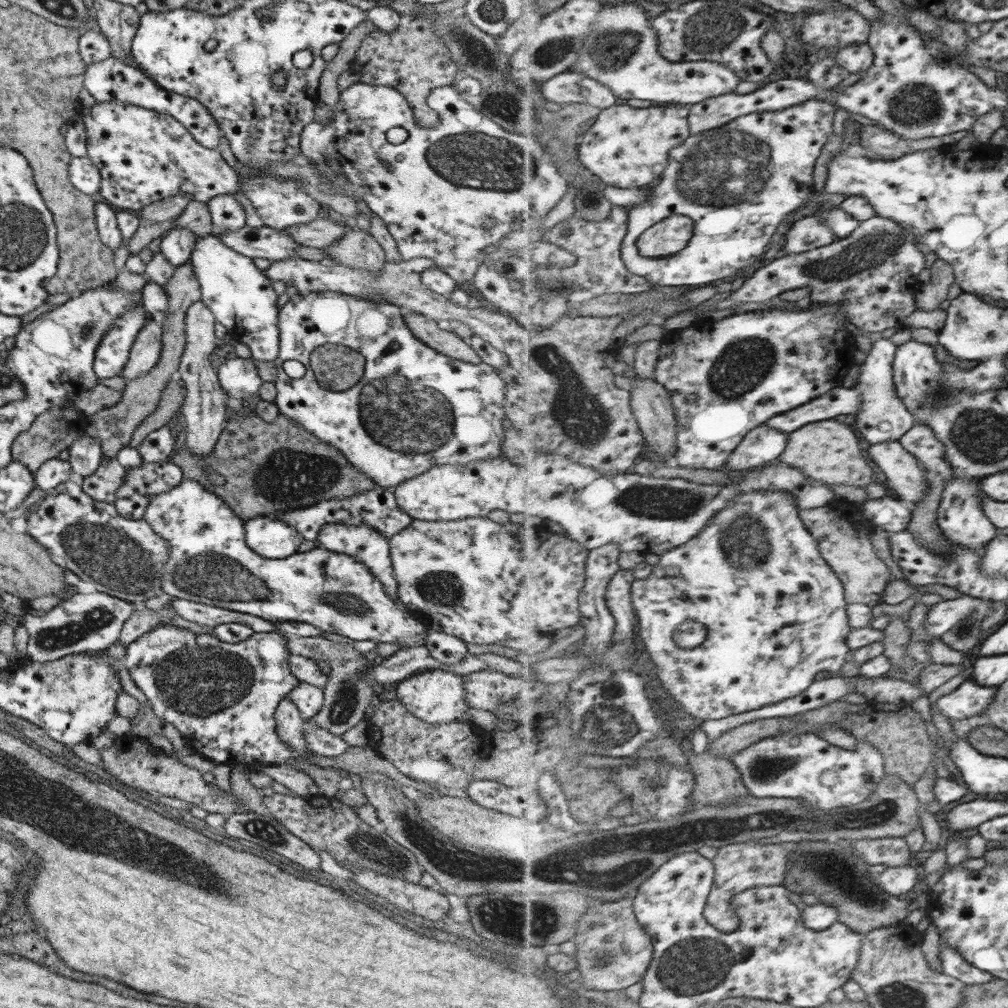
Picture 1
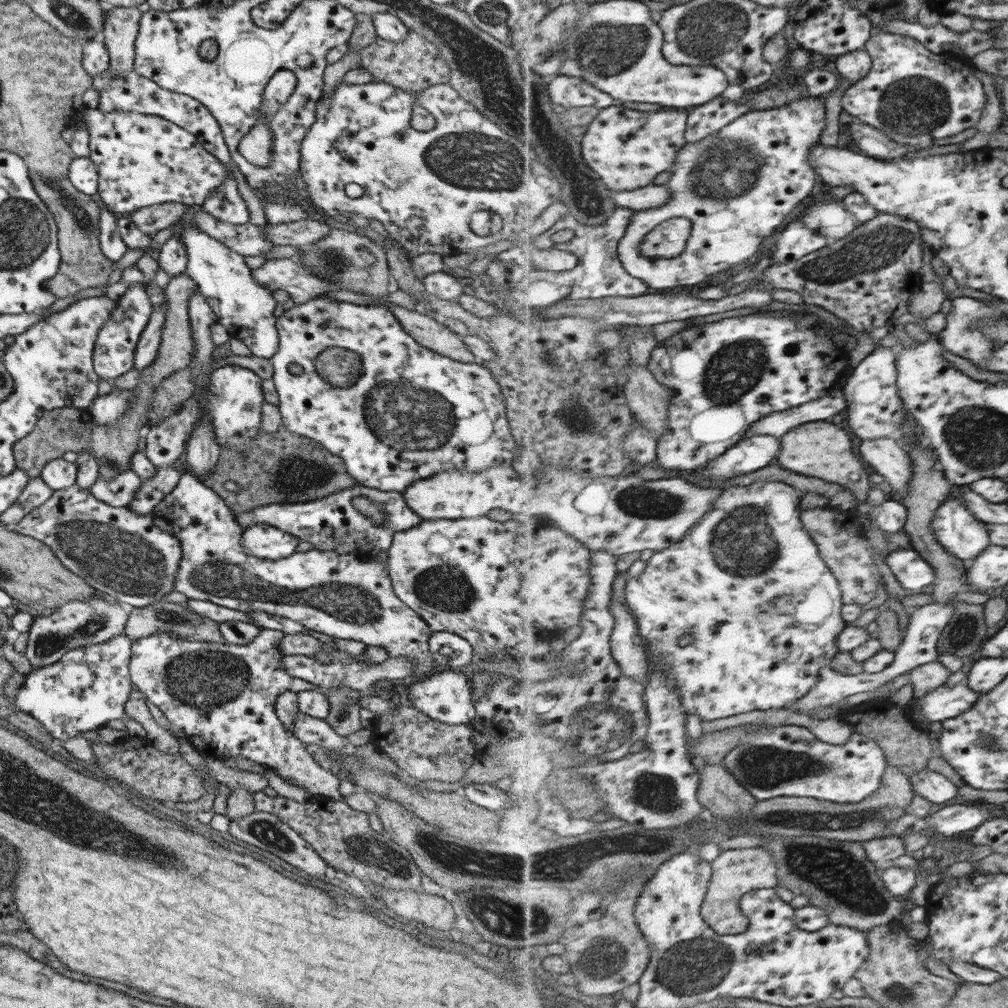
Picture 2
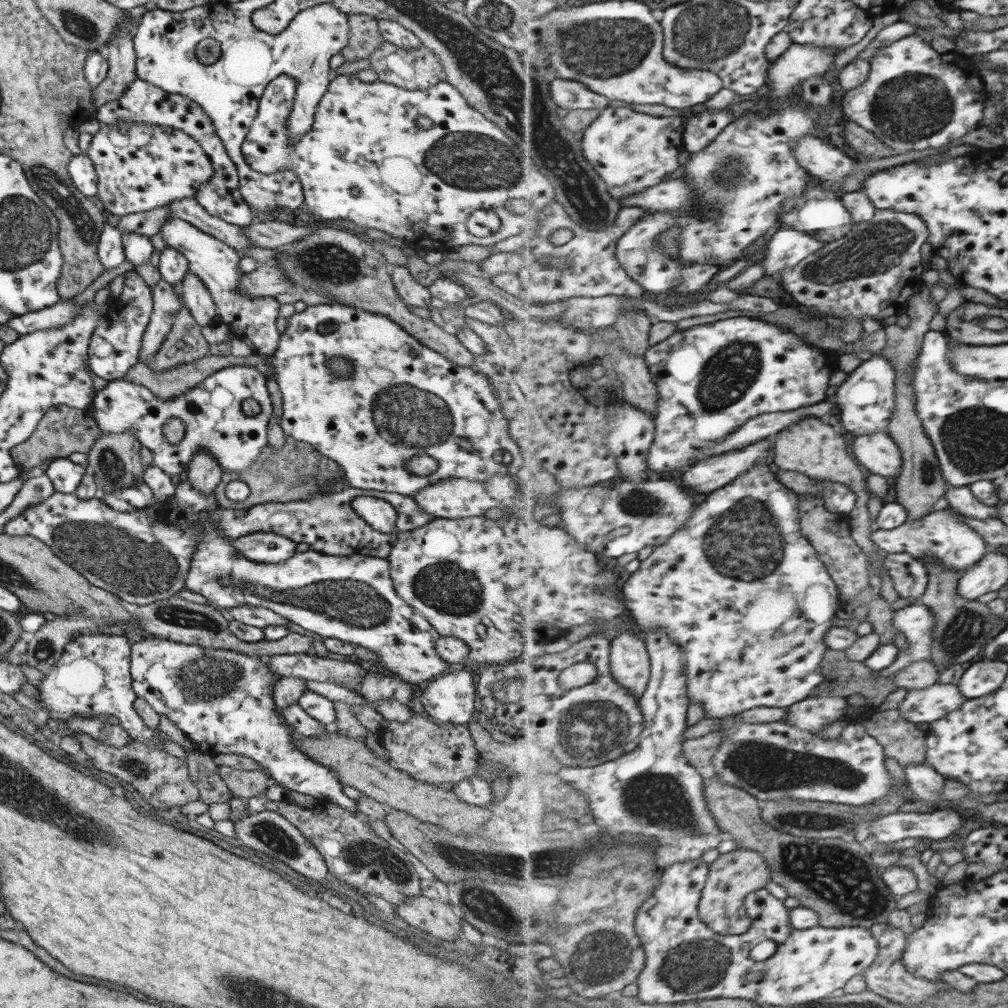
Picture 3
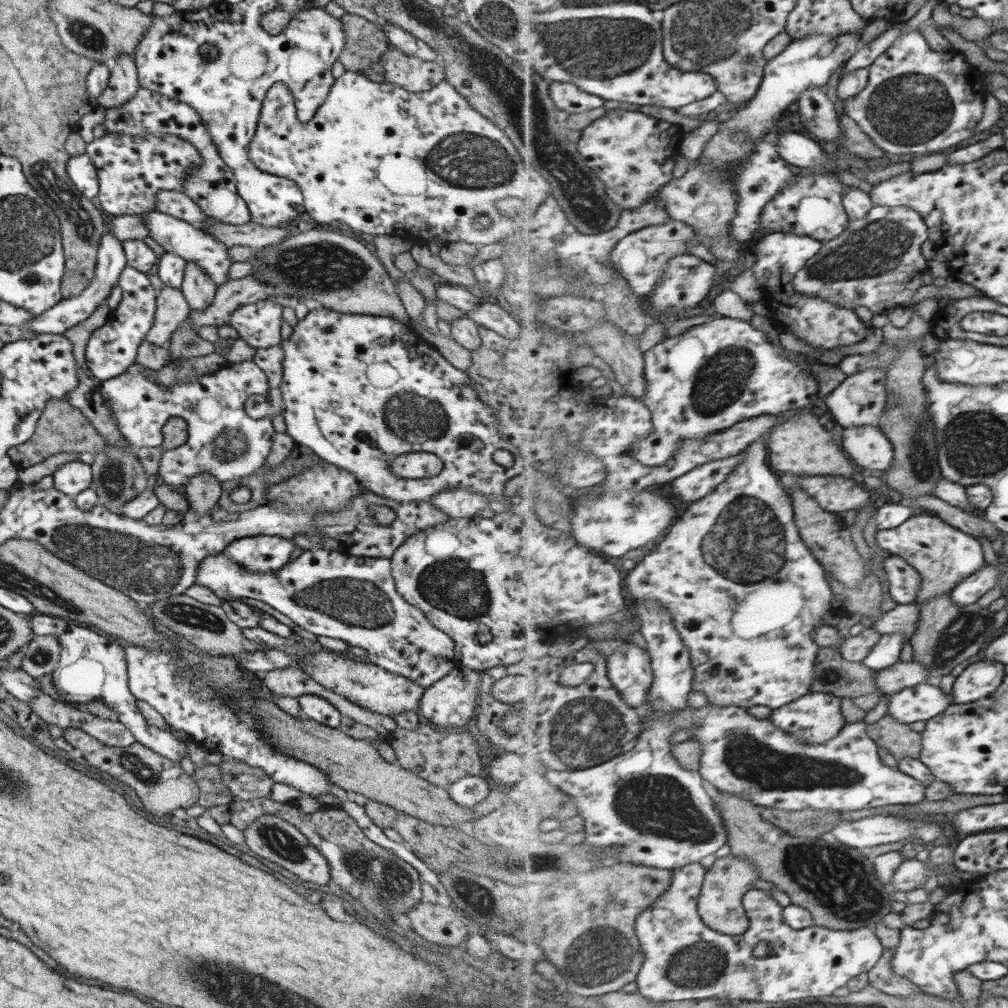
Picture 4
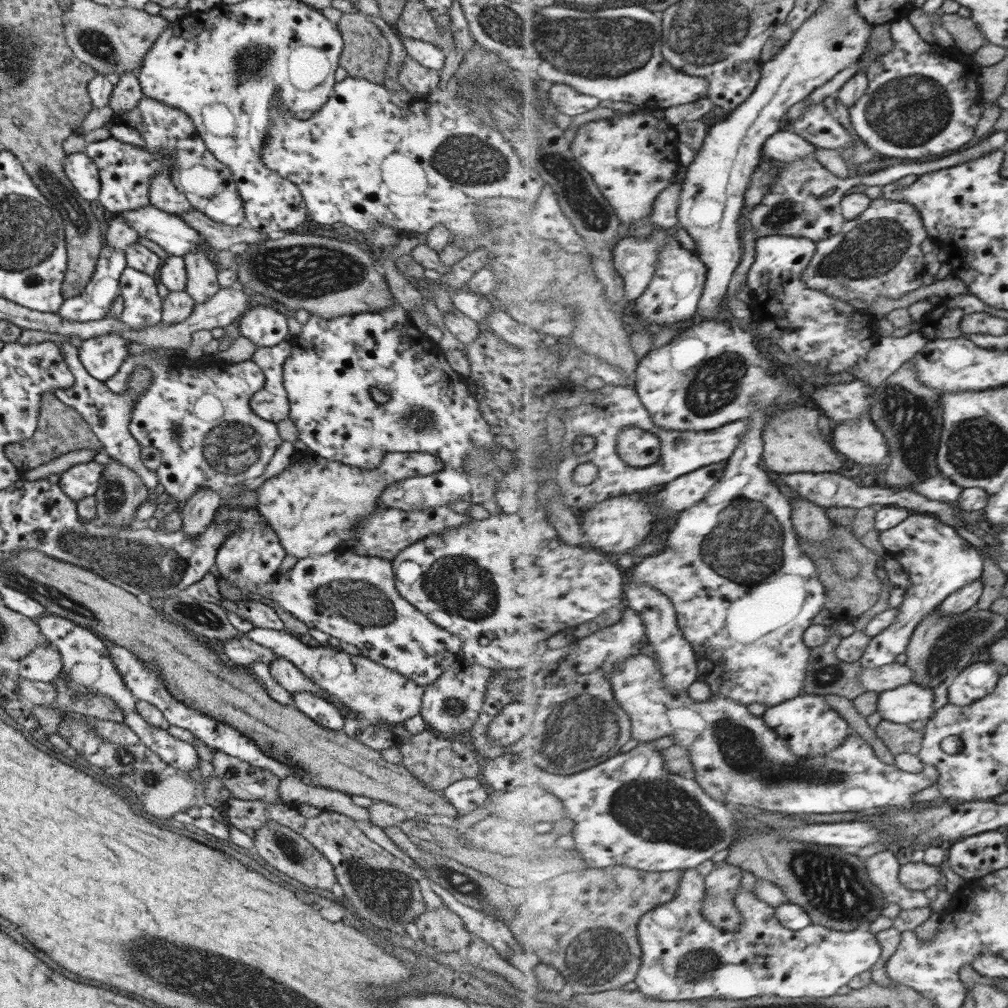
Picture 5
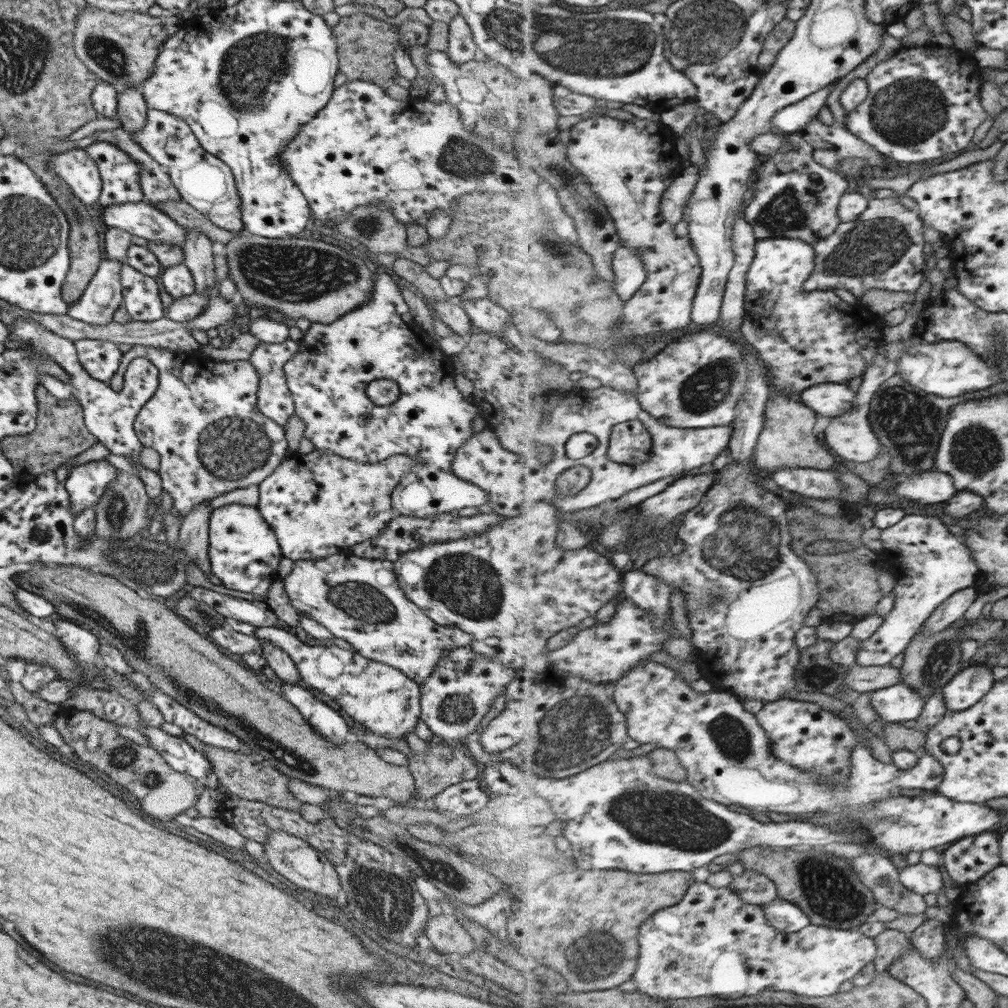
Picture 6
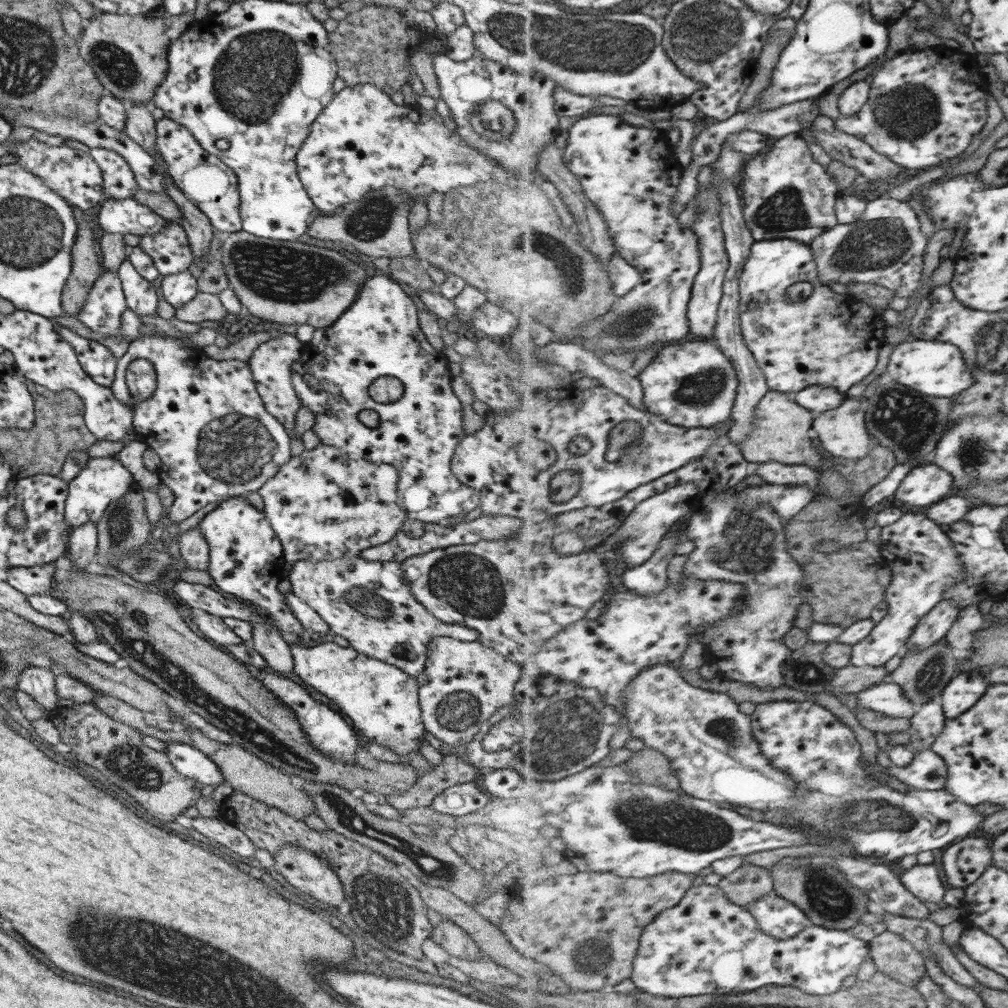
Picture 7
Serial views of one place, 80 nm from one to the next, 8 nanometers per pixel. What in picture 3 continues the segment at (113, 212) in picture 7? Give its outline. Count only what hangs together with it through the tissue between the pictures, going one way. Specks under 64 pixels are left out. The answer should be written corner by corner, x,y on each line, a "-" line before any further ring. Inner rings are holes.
180,218
165,219
158,232
166,248
181,252
188,262
188,270
207,287
213,299
216,314
219,316
218,322
225,324
228,331
235,338
241,339
241,342
244,342
253,353
259,356
271,356
276,349
280,335
275,329
275,318
278,316
280,304
269,296
246,296
236,290
237,279
243,274
237,267
241,256
236,250

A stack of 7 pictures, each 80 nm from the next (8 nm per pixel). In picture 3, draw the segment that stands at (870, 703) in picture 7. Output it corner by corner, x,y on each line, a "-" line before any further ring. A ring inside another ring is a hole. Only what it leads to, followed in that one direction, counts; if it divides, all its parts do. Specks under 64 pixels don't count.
935,683
923,690
912,690
904,696
898,709
911,722
933,722
962,707
967,700
958,683

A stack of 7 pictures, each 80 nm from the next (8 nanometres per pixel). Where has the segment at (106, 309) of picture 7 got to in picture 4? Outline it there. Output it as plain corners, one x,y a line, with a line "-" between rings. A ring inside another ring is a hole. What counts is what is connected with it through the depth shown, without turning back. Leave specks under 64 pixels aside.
105,232
100,238
100,244
96,250
96,263
93,278
88,282
88,285
75,296
62,298
57,304
54,304
49,310
41,314
37,314
26,322
24,328
38,332
39,334
60,334
63,333
66,328
75,326
78,322
89,318
95,308
99,304
105,303
105,298
109,296
111,292
111,286
118,282
119,273
126,267
126,258
122,249
121,242
117,240
110,232

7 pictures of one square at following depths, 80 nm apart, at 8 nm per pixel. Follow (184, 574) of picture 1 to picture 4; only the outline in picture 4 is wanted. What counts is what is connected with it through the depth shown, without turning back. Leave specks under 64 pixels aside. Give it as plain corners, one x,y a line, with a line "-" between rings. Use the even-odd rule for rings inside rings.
315,548
303,551
277,570
249,572
224,552
216,552
208,554
199,563
194,583
209,588
217,598
221,598
221,602
235,601
237,598
261,600
313,635
336,638
348,646
359,646
367,651
369,662
393,674
404,676
423,689
458,666
454,660
454,642
451,637
435,628
418,608
407,604
395,590
388,558
345,556
340,552

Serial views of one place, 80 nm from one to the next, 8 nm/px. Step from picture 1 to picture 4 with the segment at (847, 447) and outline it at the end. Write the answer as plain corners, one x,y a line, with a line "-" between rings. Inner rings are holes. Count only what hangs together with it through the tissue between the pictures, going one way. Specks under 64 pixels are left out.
817,408
814,414
811,412
803,412
797,414
793,418
783,418
781,424
777,424
771,434
769,442
769,465
776,472
793,473
807,476
823,476
823,475
843,475
850,479
857,476
857,470
853,470
851,462
839,444
835,444
835,440
831,438
831,434
819,424
819,409
-
789,428
789,430
787,430
-
793,432
801,432
801,434
793,434
-
807,432
807,434
803,434

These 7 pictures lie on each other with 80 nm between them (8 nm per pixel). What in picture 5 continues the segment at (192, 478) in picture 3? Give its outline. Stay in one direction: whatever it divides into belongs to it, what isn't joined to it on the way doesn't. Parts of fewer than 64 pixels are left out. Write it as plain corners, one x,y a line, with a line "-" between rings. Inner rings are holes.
198,488
180,510
182,531
186,536
199,536
211,523
219,507
219,493
210,488

